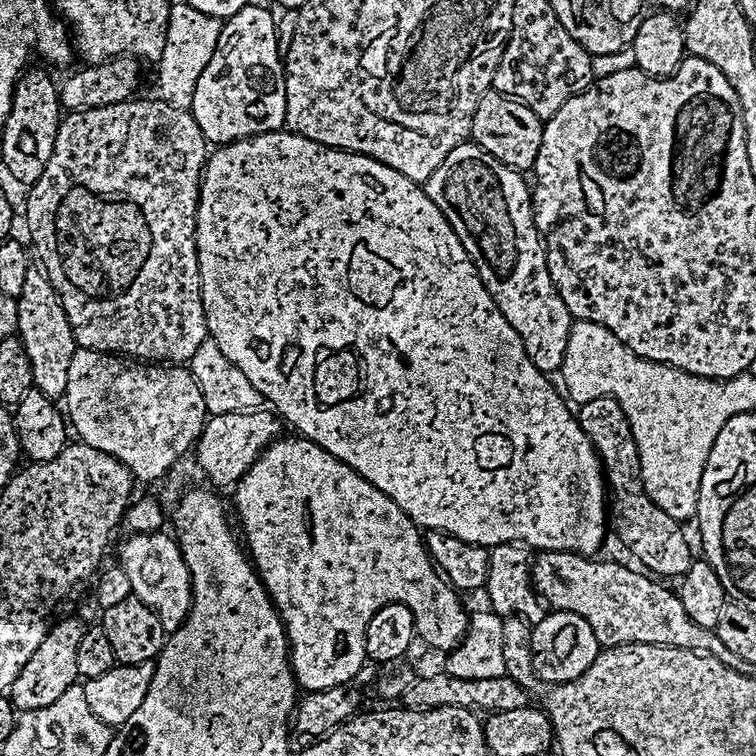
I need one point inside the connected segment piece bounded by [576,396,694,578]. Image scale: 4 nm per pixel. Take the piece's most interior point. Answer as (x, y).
(657, 541)

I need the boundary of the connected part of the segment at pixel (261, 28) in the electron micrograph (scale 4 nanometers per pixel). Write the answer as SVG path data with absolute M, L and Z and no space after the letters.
M249 2L238 14L220 25L220 37L206 70L194 86L190 109L194 122L209 145L233 144L248 136L279 132L285 127L286 86L282 44L276 41L276 20L256 2Z

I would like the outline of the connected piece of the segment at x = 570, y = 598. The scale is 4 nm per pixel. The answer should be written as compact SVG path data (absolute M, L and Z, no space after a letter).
M544 554L537 557L530 564L530 584L536 596L543 603L545 600L549 609L578 614L578 618L591 626L592 640L600 643L600 646L613 648L619 644L649 644L703 652L705 656L713 656L718 662L733 668L738 674L753 675L753 664L738 658L738 654L730 654L715 630L698 626L690 614L686 614L686 606L682 606L679 595L673 589L671 592L663 588L659 579L601 558L577 559L568 576L567 570L556 561L559 559Z

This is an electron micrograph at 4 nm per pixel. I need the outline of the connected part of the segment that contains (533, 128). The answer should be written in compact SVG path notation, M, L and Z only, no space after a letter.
M489 90L476 102L470 136L479 148L498 158L508 168L525 170L524 168L531 169L538 158L544 125L545 121L538 114L534 114L530 106L512 99L511 96Z

